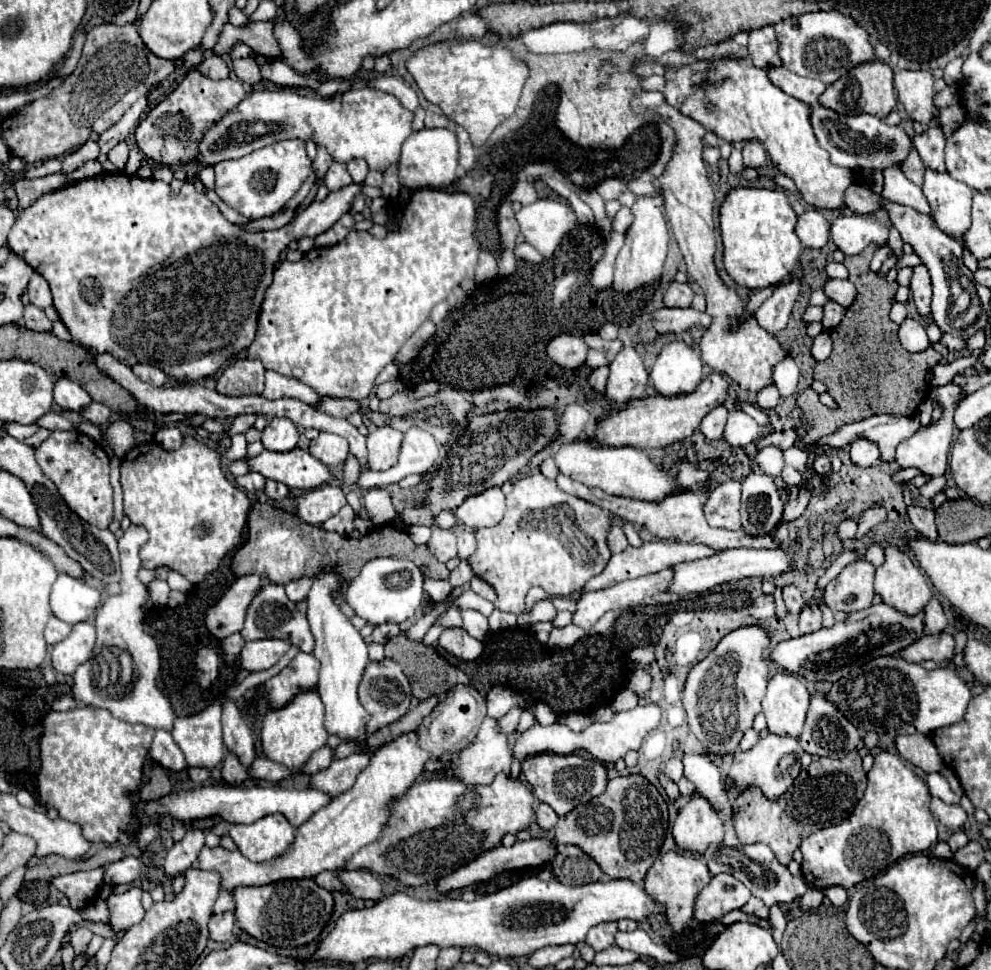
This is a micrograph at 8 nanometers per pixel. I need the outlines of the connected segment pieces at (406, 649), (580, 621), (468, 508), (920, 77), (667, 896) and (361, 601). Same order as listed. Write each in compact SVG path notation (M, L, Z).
M401 635L393 637L391 641L385 643L385 657L393 659L395 663L401 665L403 673L407 675L407 679L411 683L411 691L419 701L423 701L423 699L427 699L431 695L445 695L447 691L451 691L455 685L461 685L461 683L469 685L467 675L463 671L451 667L443 657L439 657L435 653L433 647L425 647L423 643L413 643L413 641L409 641L409 639L401 637Z
M663 569L653 575L621 581L613 587L601 591L587 591L577 601L577 611L573 613L573 625L589 631L607 611L621 611L633 605L641 605L645 597L667 591L671 581L671 571Z
M491 487L481 495L467 497L465 503L455 511L455 517L471 529L495 527L505 515L505 495L499 487Z
M897 71L895 89L913 121L929 123L933 117L933 75L929 71Z
M669 851L661 859L657 859L651 865L651 869L647 871L645 891L649 895L653 895L653 899L665 903L667 921L673 925L675 931L681 931L683 927L687 927L691 923L695 897L701 891L701 887L705 887L709 883L709 879L711 879L711 873L707 869L707 863L701 857L695 857L695 855L689 855L689 853Z
M373 559L347 585L345 599L355 613L369 623L403 623L415 615L423 601L423 575L419 567L407 559Z

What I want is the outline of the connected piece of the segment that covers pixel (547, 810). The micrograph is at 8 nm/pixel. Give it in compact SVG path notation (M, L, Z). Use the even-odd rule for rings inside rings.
M539 803L535 817L537 817L537 825L539 825L543 831L551 831L551 829L555 827L555 823L559 821L559 817L555 815L555 811L553 811L549 805L545 805L545 803Z

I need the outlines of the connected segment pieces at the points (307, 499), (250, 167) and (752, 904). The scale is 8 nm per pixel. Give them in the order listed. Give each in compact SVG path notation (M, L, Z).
M321 485L297 497L297 515L311 525L323 525L345 505L345 493L337 485Z
M285 139L279 143L271 143L263 149L257 149L241 159L221 161L215 165L215 191L217 195L233 207L237 213L249 219L271 217L281 211L287 201L301 189L311 169L311 159L305 151L303 139Z
M751 897L747 901L747 905L741 907L741 911L747 913L747 915L755 915L759 919L767 919L769 917L769 907L761 899L757 899L757 897Z

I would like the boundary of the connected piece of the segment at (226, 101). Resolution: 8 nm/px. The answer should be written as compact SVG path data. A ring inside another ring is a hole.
M191 69L185 79L171 91L159 105L155 105L147 117L135 129L135 141L139 149L157 163L179 165L187 161L195 161L197 143L205 129L217 123L229 109L233 109L239 101L247 97L243 83L231 75L227 79L215 81L205 77L199 69Z

